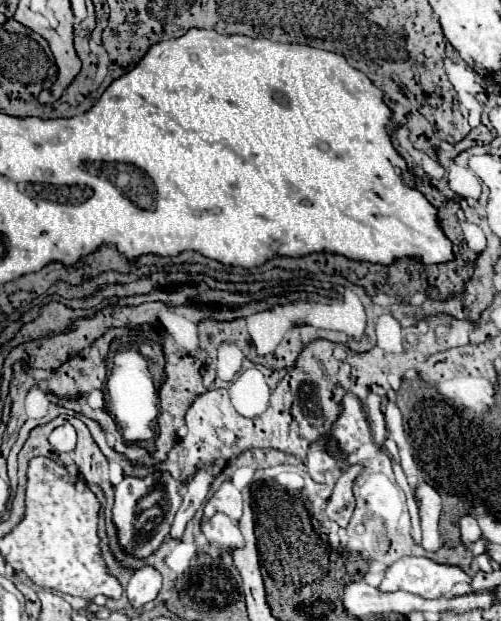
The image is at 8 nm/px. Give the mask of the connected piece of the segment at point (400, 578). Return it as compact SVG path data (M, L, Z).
M407 556L387 570L379 588L383 592L405 590L423 598L437 598L449 594L457 582L469 580L469 574L457 564L435 564L425 556Z

